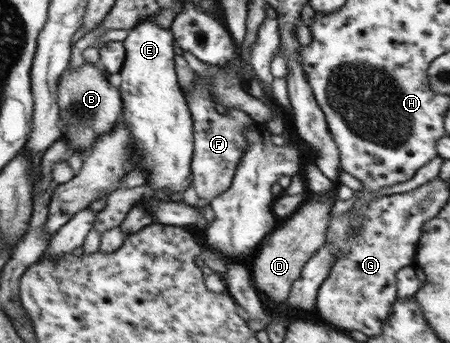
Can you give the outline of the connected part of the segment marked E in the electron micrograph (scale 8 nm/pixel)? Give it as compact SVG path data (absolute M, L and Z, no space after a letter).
M154 16L145 18L133 29L130 29L125 40L125 61L119 70L121 77L121 101L123 102L123 124L131 134L128 143L128 161L147 174L147 181L152 190L159 194L169 194L169 200L183 200L186 190L191 186L191 160L193 157L193 120L183 88L178 83L174 64L175 38L170 29L162 28L154 21Z

